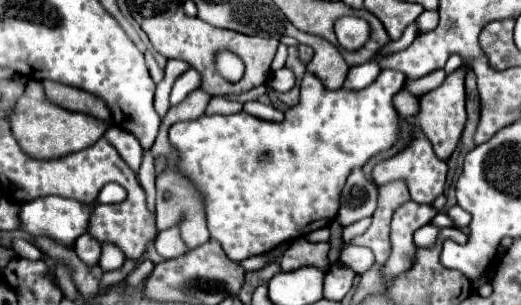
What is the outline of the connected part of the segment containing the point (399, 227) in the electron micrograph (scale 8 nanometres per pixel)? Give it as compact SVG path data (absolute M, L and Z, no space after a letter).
M409 200L409 204L403 204L401 208L397 208L397 212L393 214L393 226L391 226L391 244L393 244L393 252L383 268L383 282L387 284L391 278L395 278L397 274L405 272L407 268L411 268L413 262L413 254L415 254L415 242L413 242L413 232L425 224L429 224L429 220L437 214L437 210L429 204L417 204L413 200Z

